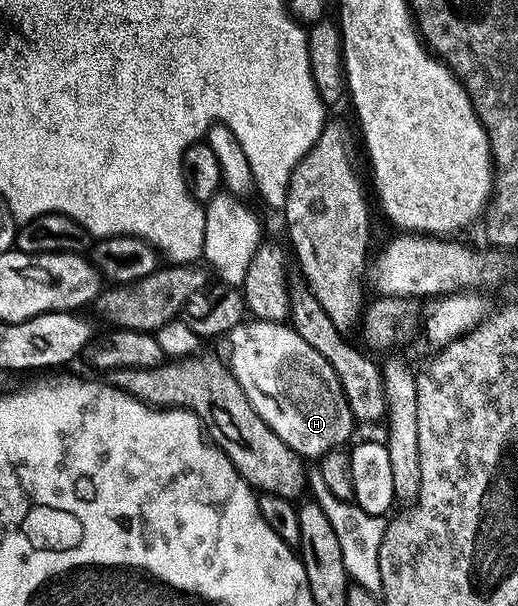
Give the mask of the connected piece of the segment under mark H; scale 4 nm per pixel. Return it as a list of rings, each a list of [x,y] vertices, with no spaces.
[[[251,318],[235,325],[226,334],[225,341],[230,345],[227,365],[237,378],[238,385],[245,391],[249,404],[290,449],[302,459],[317,460],[320,456],[346,445],[344,443],[353,432],[355,419],[344,388],[329,360],[322,357],[305,338],[301,338],[295,328],[280,321]]]

